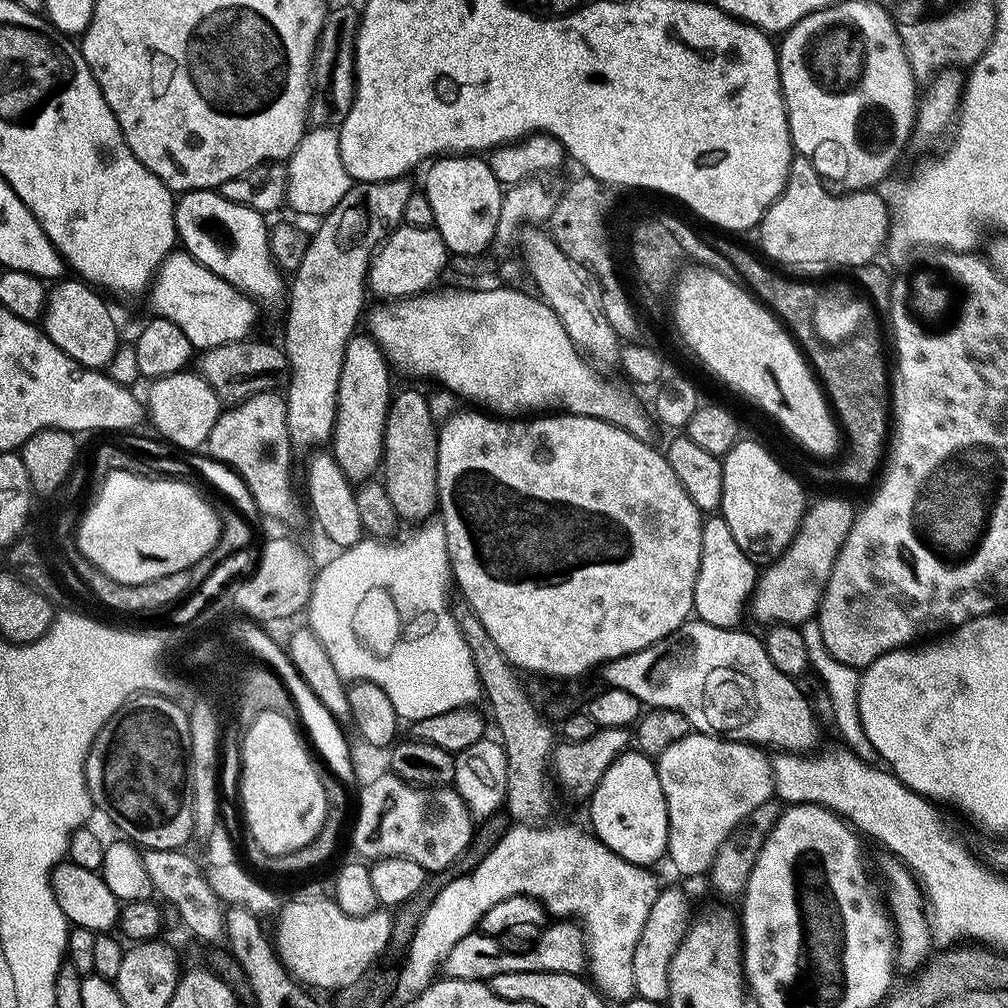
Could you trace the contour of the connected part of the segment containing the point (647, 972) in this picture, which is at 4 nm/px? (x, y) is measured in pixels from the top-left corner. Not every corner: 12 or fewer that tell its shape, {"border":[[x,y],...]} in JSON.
{"border":[[668,888],[642,916],[634,986],[668,999],[670,962],[688,933],[688,896]]}

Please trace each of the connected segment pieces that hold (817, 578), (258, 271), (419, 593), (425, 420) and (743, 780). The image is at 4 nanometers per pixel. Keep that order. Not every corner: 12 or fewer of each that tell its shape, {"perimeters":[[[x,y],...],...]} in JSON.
{"perimeters":[[[828,496],[759,573],[750,616],[802,625],[824,597],[854,508]],[[176,200],[183,251],[256,302],[281,299],[265,213]],[[443,523],[315,573],[307,627],[401,721],[482,691]],[[391,397],[382,483],[401,521],[438,508],[438,420]],[[689,732],[655,761],[667,859],[703,877],[774,796],[760,746]]]}

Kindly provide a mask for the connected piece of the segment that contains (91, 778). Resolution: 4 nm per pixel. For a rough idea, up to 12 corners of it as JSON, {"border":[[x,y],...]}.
{"border":[[141,694],[106,721],[84,778],[144,850],[194,834],[188,712]]}

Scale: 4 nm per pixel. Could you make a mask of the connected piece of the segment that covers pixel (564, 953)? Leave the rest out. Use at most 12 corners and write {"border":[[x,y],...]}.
{"border":[[552,923],[509,950],[474,930],[444,958],[449,980],[527,972],[580,976],[579,923]]}

